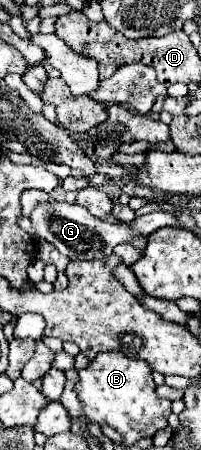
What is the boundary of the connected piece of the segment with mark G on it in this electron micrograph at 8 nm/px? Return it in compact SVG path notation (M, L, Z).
M57 200L49 202L49 214L31 214L31 222L35 224L35 230L37 230L33 238L37 238L37 240L43 238L43 240L51 242L69 260L107 258L107 256L111 256L113 248L121 242L131 242L137 236L149 236L155 230L165 228L165 226L181 226L179 220L173 214L165 212L165 210L145 214L141 218L135 218L129 224L111 224L107 220L95 218L93 214L89 214L89 210L85 210L77 204L57 202Z

